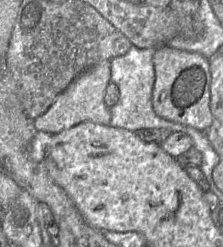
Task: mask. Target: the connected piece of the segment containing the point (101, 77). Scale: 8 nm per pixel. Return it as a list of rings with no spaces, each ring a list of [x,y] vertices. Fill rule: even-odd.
[[[102,61],[76,77],[75,80],[60,93],[46,113],[34,120],[37,131],[57,134],[82,122],[90,121],[102,125],[110,125],[110,108],[104,102],[107,85],[111,82],[111,62]]]

